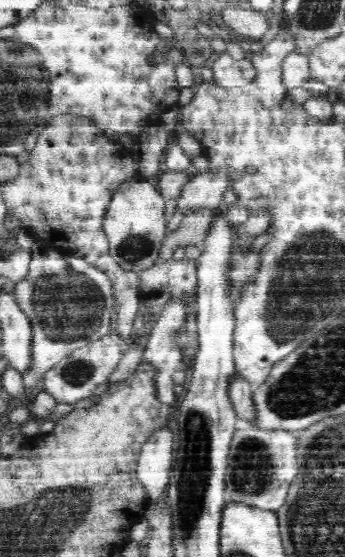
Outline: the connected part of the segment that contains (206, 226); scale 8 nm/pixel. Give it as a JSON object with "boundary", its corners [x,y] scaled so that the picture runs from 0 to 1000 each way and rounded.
{"boundary":[[[612,373],[539,379],[525,406],[501,418],[490,418],[481,431],[472,433],[461,463],[472,467],[501,465],[504,452],[516,443],[583,442],[600,427],[614,404],[612,397],[626,384],[626,377]]]}

